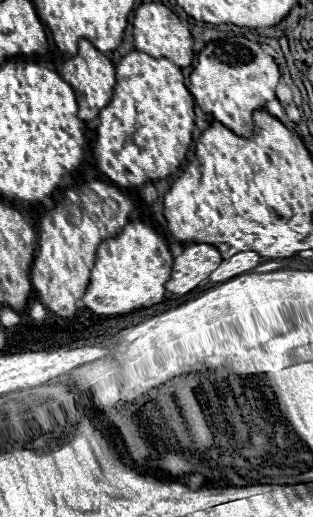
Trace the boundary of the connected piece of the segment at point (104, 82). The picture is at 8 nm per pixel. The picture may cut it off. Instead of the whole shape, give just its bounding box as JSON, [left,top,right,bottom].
[61,40,115,122]

